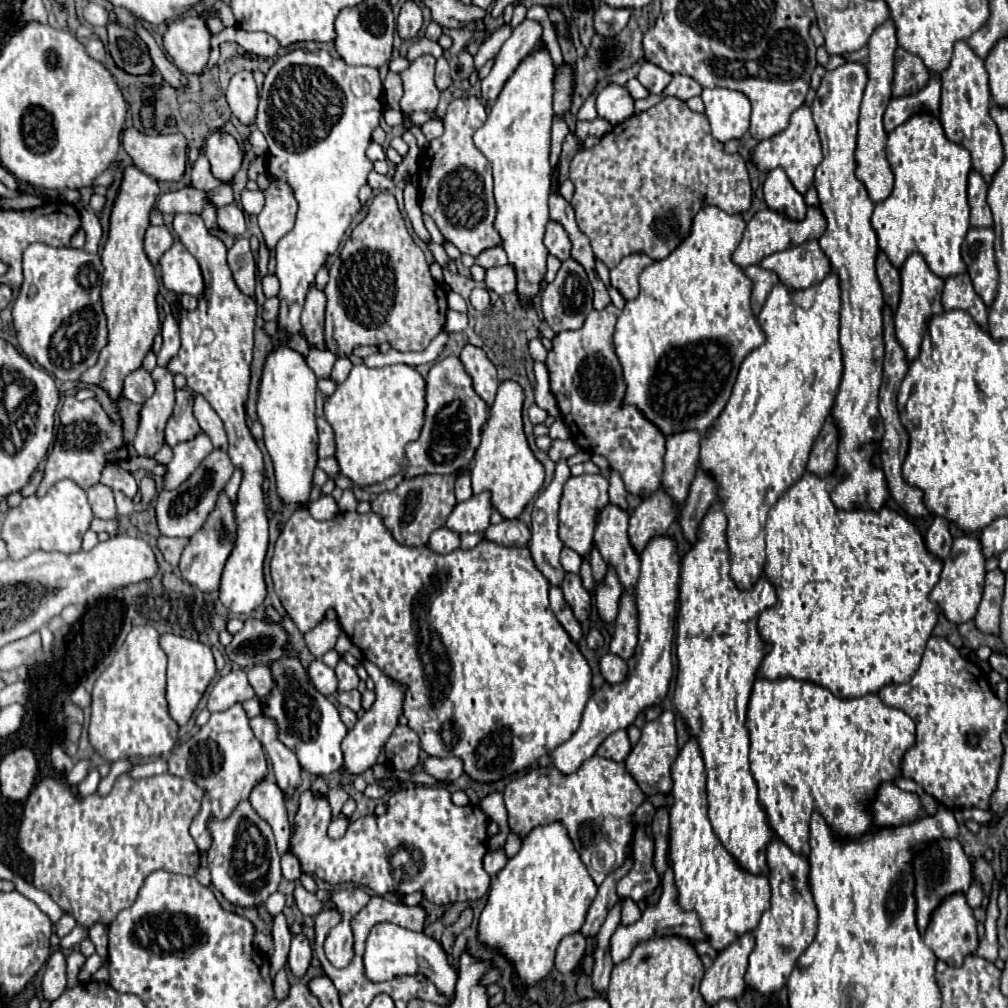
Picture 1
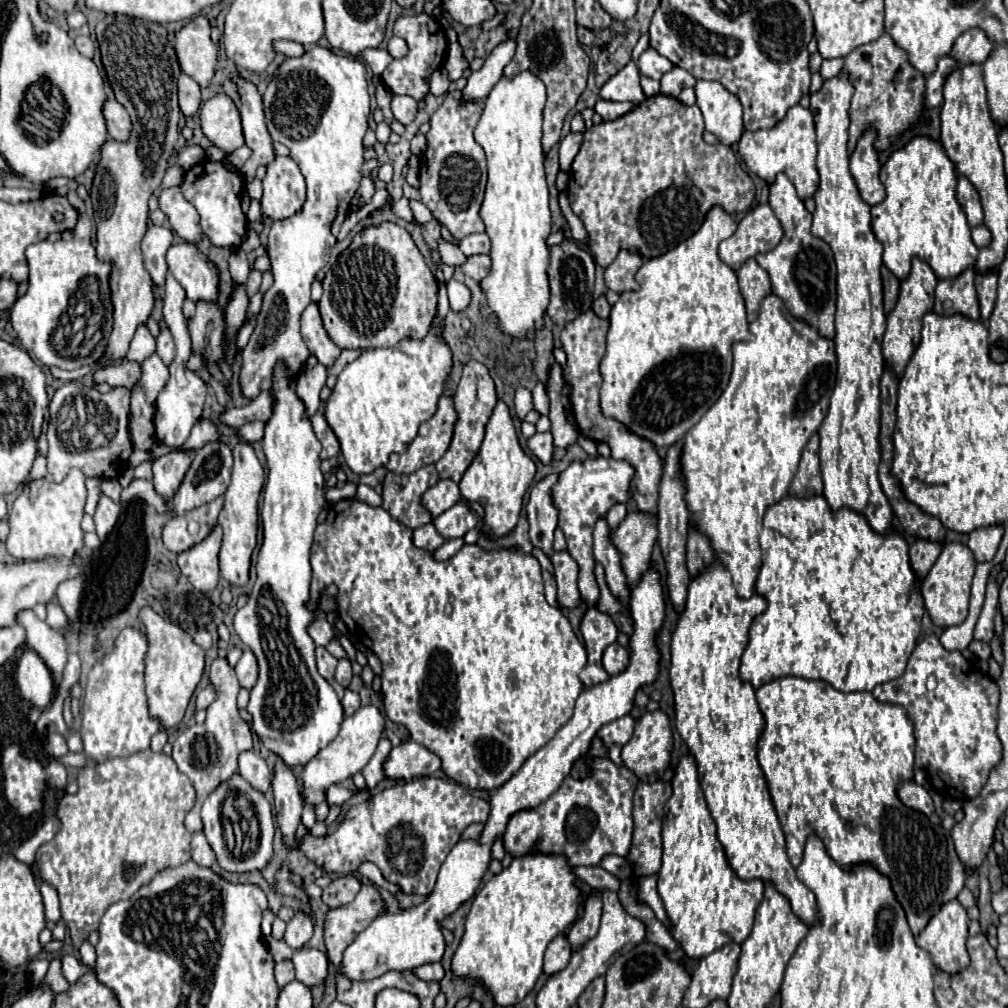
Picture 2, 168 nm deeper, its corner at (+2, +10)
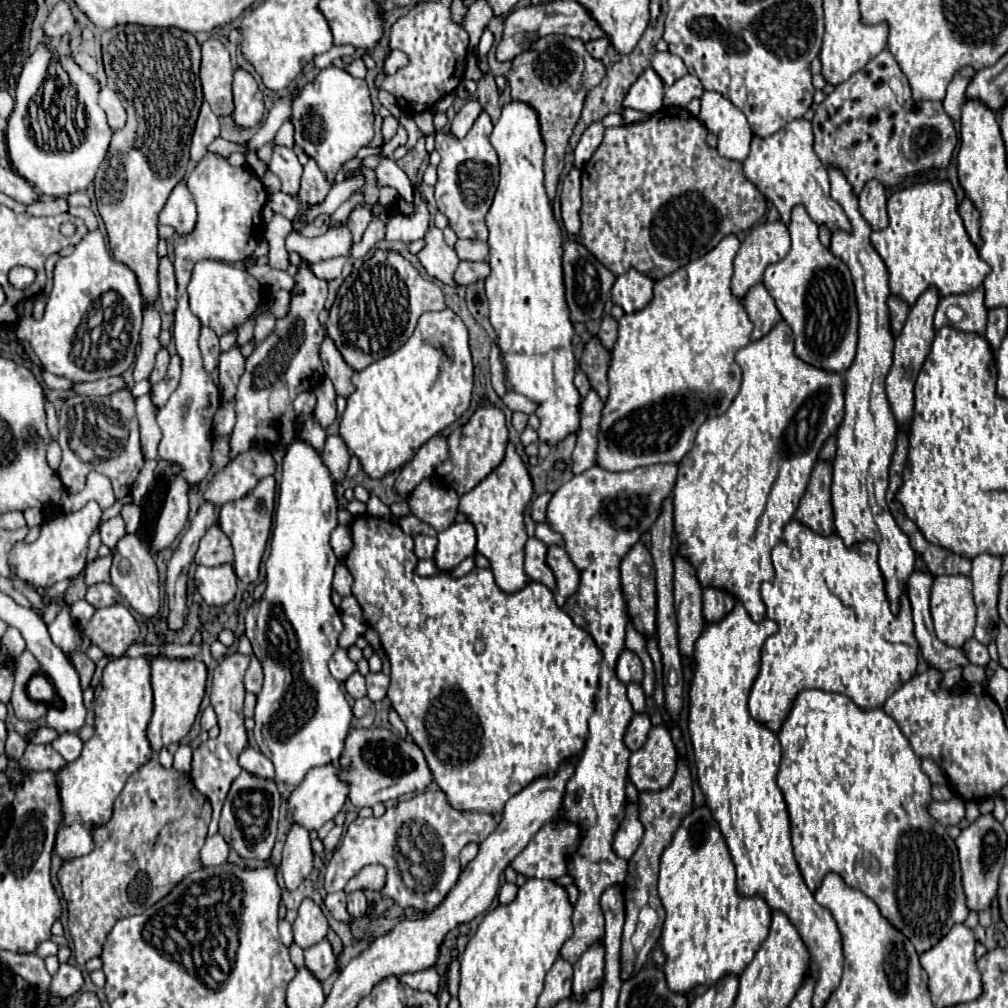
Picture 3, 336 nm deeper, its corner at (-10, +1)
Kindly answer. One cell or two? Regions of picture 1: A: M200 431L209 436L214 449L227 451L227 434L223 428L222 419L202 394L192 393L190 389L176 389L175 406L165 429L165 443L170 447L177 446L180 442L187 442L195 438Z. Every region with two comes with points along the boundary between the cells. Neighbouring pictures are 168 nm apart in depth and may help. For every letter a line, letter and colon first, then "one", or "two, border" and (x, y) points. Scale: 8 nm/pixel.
A: two, border (195, 394), (193, 396), (192, 414), (201, 430)

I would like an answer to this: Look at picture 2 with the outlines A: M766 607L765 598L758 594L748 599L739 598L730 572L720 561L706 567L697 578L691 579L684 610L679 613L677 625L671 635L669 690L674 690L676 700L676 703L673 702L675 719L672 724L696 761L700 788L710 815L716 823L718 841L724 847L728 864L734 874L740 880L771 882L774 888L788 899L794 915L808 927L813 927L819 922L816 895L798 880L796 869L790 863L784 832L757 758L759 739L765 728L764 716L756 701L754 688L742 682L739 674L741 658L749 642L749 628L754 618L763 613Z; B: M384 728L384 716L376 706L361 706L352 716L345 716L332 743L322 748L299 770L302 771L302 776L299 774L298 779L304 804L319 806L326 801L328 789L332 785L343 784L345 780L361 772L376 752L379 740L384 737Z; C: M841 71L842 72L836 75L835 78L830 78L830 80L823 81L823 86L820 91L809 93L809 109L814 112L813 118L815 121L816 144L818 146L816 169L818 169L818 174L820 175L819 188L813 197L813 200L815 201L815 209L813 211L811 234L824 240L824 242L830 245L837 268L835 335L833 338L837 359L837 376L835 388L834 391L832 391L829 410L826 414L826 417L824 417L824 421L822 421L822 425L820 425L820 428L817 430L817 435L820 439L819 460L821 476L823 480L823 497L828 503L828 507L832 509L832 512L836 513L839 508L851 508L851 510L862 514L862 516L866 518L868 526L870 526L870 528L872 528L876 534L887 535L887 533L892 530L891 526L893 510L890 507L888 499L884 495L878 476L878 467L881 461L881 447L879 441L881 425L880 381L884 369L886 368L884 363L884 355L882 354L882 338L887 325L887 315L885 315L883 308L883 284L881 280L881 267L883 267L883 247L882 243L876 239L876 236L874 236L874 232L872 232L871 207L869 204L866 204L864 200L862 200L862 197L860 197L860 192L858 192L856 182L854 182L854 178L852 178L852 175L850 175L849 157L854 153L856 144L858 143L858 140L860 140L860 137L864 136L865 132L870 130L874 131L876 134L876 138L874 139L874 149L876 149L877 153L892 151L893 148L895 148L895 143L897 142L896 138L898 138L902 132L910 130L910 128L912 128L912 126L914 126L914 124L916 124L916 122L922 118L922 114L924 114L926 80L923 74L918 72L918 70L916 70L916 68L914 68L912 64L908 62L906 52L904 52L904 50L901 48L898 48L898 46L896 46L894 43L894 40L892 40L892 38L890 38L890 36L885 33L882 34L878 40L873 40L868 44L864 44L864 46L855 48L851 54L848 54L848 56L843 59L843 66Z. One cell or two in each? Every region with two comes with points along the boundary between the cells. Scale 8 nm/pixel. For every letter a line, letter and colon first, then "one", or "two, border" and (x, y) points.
A: one
B: one
C: two, border (842, 72), (847, 75), (853, 88), (849, 100), (846, 145), (850, 155)

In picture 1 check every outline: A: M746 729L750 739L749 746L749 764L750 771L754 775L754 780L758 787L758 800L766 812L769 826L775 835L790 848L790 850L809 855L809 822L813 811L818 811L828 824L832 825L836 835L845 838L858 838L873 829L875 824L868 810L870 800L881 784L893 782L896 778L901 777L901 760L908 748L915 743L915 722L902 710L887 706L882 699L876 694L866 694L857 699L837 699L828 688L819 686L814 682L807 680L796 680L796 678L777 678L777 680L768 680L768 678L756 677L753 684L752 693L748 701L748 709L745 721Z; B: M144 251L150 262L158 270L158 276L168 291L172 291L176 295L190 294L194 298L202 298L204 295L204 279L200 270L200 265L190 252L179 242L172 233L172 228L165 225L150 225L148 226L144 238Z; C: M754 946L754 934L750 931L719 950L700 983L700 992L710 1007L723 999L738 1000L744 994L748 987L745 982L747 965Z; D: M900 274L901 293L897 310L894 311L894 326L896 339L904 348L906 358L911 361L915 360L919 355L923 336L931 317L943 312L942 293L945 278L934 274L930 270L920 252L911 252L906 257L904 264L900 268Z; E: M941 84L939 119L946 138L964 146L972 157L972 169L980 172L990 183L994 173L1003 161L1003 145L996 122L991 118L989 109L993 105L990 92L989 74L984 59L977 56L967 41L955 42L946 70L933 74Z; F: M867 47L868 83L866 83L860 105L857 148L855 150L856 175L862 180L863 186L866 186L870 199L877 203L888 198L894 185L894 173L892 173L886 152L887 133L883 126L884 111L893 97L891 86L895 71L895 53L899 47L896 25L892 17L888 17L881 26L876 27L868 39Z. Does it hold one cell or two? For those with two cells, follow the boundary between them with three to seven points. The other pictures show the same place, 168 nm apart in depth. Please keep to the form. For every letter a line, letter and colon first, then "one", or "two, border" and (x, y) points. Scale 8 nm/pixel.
A: one
B: two, border (176, 238), (157, 260), (156, 267)
C: one
D: one
E: one
F: one

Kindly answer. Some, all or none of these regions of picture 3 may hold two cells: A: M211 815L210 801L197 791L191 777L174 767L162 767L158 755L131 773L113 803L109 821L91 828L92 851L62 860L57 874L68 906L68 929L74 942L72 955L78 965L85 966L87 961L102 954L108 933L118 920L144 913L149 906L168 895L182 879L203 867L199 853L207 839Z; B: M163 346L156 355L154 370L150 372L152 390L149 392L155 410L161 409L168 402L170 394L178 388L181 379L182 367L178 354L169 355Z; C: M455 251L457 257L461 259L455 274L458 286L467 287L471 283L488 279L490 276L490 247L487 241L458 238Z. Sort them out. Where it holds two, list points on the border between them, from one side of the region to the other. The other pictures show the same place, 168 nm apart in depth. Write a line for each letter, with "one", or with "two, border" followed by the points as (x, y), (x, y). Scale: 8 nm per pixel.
A: one
B: two, border (171, 357), (165, 376), (152, 386)
C: two, border (461, 260), (485, 260), (488, 262)

